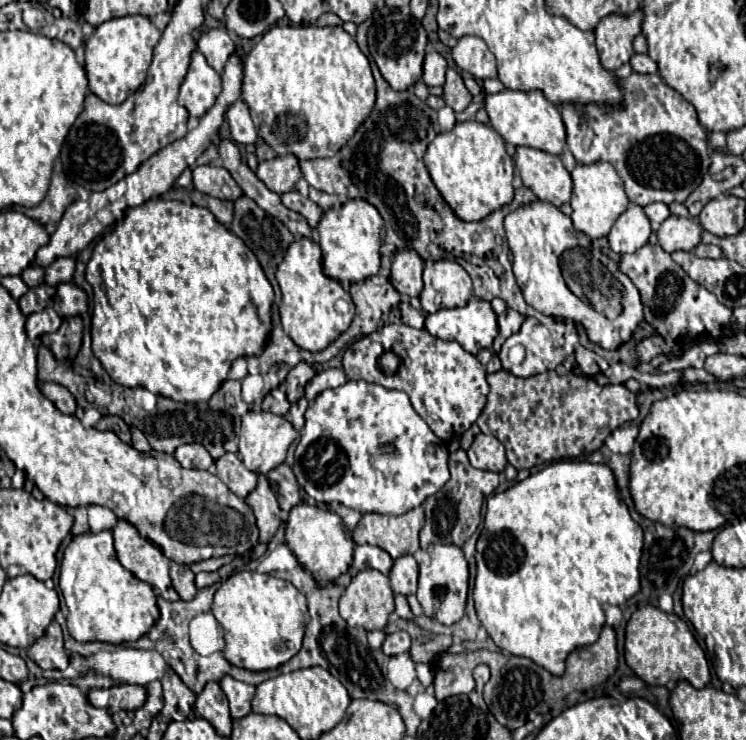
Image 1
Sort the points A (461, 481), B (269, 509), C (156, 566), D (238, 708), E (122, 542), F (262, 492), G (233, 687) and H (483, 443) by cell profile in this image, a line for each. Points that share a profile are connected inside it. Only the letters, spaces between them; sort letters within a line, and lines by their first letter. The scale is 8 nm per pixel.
A
B F
C E
D G
H

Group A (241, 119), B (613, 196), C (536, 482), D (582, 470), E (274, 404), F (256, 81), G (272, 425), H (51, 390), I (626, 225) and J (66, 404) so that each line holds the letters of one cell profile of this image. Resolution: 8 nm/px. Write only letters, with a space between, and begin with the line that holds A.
A
B
C D
E
F
G
H J
I

